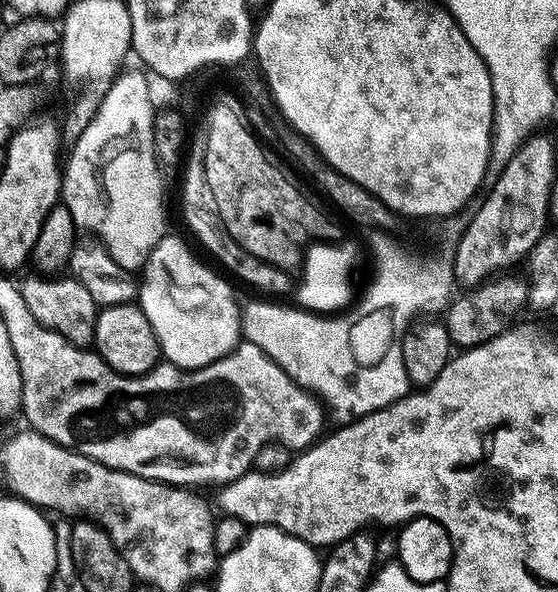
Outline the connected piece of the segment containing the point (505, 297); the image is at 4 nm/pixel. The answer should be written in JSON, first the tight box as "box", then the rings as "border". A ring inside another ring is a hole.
{"box":[443,274,528,349],"border":[[[501,274],[486,280],[484,284],[478,284],[476,288],[462,291],[445,309],[443,323],[458,349],[474,348],[503,334],[516,321],[513,319],[520,314],[521,307],[526,307],[528,285],[520,275],[509,275],[513,274]]]}

